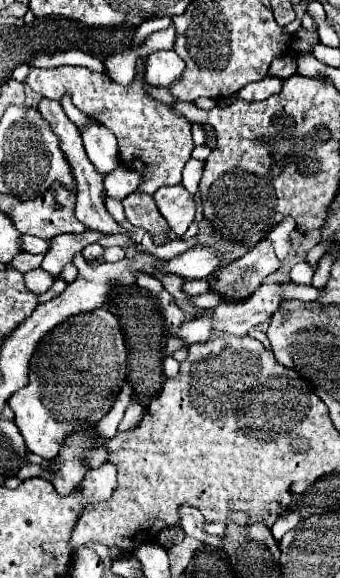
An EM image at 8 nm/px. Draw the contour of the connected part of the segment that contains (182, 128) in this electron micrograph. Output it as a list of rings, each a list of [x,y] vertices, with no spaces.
[[[57,66],[49,70],[31,68],[23,82],[45,98],[61,98],[63,94],[69,94],[71,102],[85,116],[107,126],[117,136],[121,164],[143,172],[145,176],[139,192],[153,194],[161,186],[181,184],[181,170],[195,148],[191,140],[191,122],[177,114],[169,104],[153,100],[141,76],[135,76],[133,84],[121,86],[103,72],[93,72],[83,66]]]

